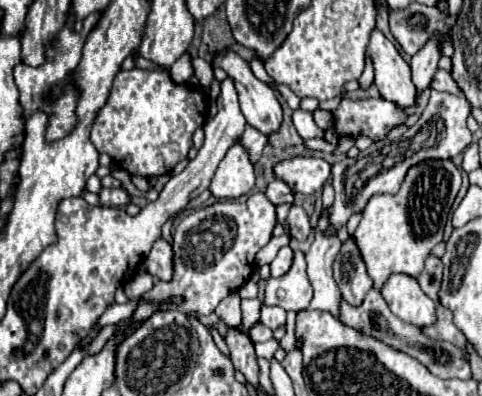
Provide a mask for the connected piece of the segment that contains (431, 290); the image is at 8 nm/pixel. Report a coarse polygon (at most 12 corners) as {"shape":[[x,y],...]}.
{"shape":[[429,256],[418,284],[426,296],[438,302],[444,265]]}

